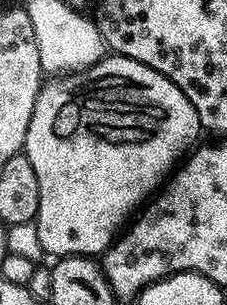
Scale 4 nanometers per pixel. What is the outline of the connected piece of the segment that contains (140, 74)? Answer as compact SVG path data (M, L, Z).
M104 54L103 58L98 59L92 67L84 67L82 71L54 79L57 80L53 83L51 81L44 82L43 86L39 88L37 103L33 105L33 117L29 117L29 133L23 142L25 154L29 157L29 162L33 164L33 170L37 172L37 186L41 188L41 205L33 224L33 230L35 230L36 237L39 238L40 249L48 251L49 254L55 255L54 257L65 255L99 257L115 242L121 228L132 218L136 208L172 174L176 164L192 150L193 144L196 142L194 139L201 135L199 118L189 97L185 97L185 93L181 93L181 89L177 89L174 81L157 73L157 69L149 69L149 65L145 65L141 61L133 61L124 55Z

